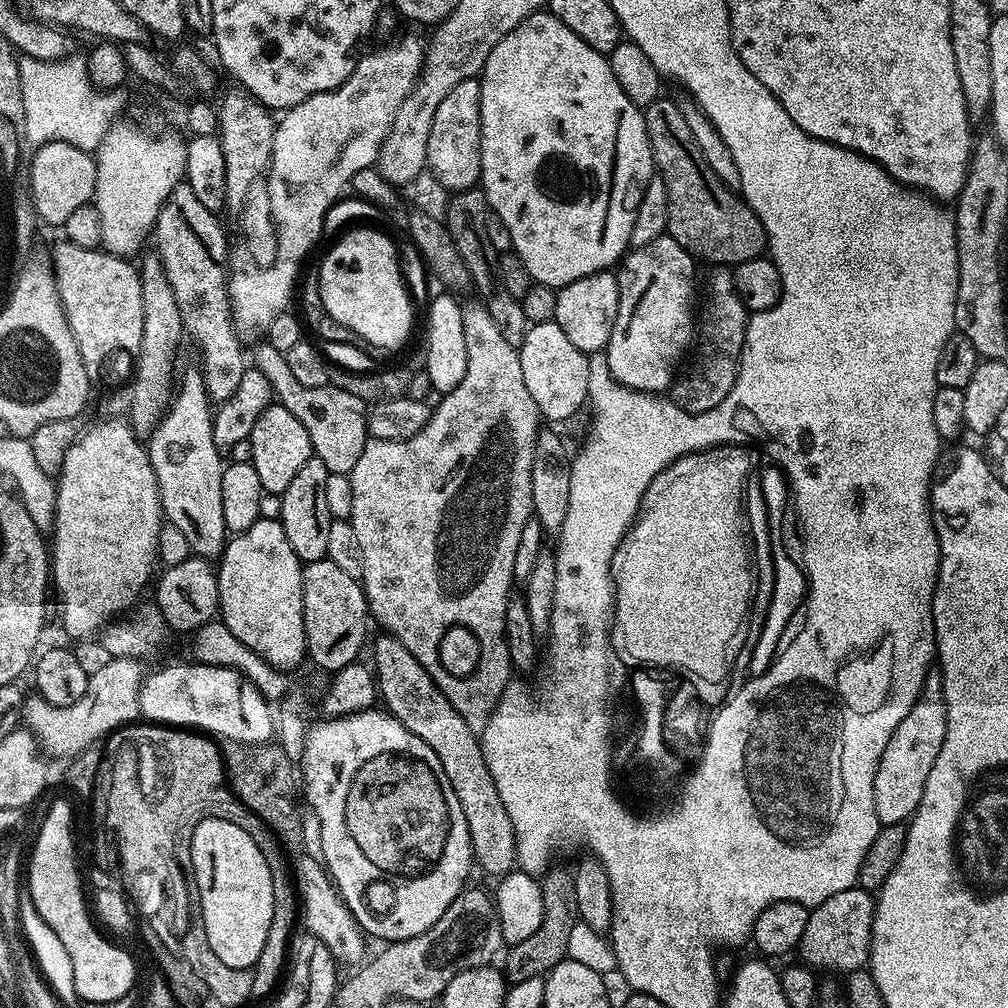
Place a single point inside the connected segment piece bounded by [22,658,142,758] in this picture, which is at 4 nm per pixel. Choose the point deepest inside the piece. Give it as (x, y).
(111, 701)

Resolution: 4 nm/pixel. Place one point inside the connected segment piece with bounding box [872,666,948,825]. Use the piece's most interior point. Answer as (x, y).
(900, 777)

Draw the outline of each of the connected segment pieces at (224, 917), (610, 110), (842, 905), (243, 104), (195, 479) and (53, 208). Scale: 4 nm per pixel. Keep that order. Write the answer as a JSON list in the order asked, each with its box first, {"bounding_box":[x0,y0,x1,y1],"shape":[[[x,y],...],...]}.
[{"bounding_box":[186,814,274,967],"shape":[[[211,814],[205,815],[203,818],[195,821],[196,829],[192,832],[192,841],[186,848],[186,855],[191,860],[196,860],[196,880],[202,885],[202,895],[204,895],[204,920],[206,922],[206,931],[212,936],[213,947],[220,951],[220,956],[227,965],[232,967],[251,967],[260,957],[262,946],[266,942],[266,934],[270,934],[270,922],[274,912],[274,892],[271,886],[270,869],[266,866],[266,861],[262,858],[258,846],[254,844],[253,833],[242,830],[242,826],[235,819],[221,818]]]},{"bounding_box":[480,10,654,290],"shape":[[[541,10],[530,14],[510,34],[490,50],[484,63],[484,70],[480,73],[480,182],[484,189],[484,197],[488,200],[488,207],[502,222],[506,222],[506,230],[510,230],[512,251],[526,266],[533,281],[544,284],[547,288],[557,290],[566,287],[578,278],[586,278],[595,272],[611,269],[629,251],[634,218],[638,206],[648,188],[648,181],[653,179],[654,165],[652,162],[652,147],[648,141],[648,131],[644,125],[644,113],[637,108],[630,98],[618,86],[614,78],[614,70],[610,66],[608,56],[594,50],[566,22],[552,15],[551,11]]]},{"bounding_box":[798,886,873,974],"shape":[[[859,886],[842,890],[826,898],[826,902],[815,905],[808,914],[806,934],[802,934],[800,939],[798,955],[804,959],[801,961],[821,973],[847,974],[861,971],[867,965],[872,944],[873,907],[873,893]]]},{"bounding_box":[218,95,275,190],"shape":[[[239,95],[228,97],[218,112],[218,135],[223,146],[223,157],[226,159],[226,182],[230,190],[249,189],[266,170],[271,160],[275,128],[273,119],[268,118],[269,113],[262,104],[245,95]]]},{"bounding_box":[146,375,226,558],"shape":[[[203,375],[183,377],[181,388],[171,408],[165,413],[159,427],[152,432],[146,447],[152,469],[156,475],[156,485],[160,495],[160,511],[170,523],[176,527],[176,532],[188,543],[193,557],[212,558],[219,557],[226,543],[226,529],[222,518],[222,474],[225,465],[220,464],[221,449],[216,447],[212,433],[213,413],[208,412],[210,401],[208,393],[204,391]]]},{"bounding_box":[28,141,96,226],"shape":[[[52,141],[31,155],[28,172],[33,204],[38,216],[50,224],[62,226],[78,206],[89,203],[96,185],[96,162],[91,152],[84,152],[67,142]]]}]

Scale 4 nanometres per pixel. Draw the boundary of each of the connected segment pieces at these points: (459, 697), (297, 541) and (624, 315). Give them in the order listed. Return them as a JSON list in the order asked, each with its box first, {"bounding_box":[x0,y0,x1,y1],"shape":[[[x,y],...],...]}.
[{"bounding_box":[350,307,538,733],"shape":[[[483,307],[465,309],[464,311],[464,333],[466,334],[466,374],[462,378],[462,382],[458,382],[458,386],[454,386],[454,390],[443,393],[439,397],[440,405],[435,405],[430,422],[418,434],[414,434],[414,438],[409,440],[374,440],[368,439],[366,446],[362,450],[362,454],[358,458],[358,462],[354,466],[354,470],[350,473],[350,487],[354,490],[354,507],[350,509],[352,515],[352,525],[354,526],[354,534],[358,537],[358,546],[362,549],[362,566],[364,567],[364,575],[362,577],[362,587],[364,590],[364,597],[368,600],[368,611],[371,619],[376,620],[381,624],[383,631],[387,635],[392,636],[397,642],[406,648],[418,660],[420,665],[426,670],[426,674],[430,674],[430,678],[442,690],[442,694],[446,694],[446,698],[450,702],[450,706],[454,706],[454,710],[458,710],[458,714],[462,716],[462,722],[466,722],[466,726],[470,728],[472,733],[483,733],[484,727],[488,724],[488,719],[491,718],[493,710],[496,709],[496,703],[500,700],[500,695],[507,687],[508,674],[513,673],[514,667],[508,655],[508,642],[505,639],[504,632],[504,619],[506,618],[506,604],[507,598],[511,591],[510,584],[514,582],[514,562],[515,555],[518,554],[518,542],[521,537],[521,531],[524,524],[530,519],[533,513],[532,500],[531,500],[531,460],[533,439],[538,431],[537,410],[534,406],[534,398],[530,398],[530,390],[526,390],[526,382],[522,382],[522,362],[520,361],[519,351],[505,338],[502,338],[502,333],[495,325],[494,318],[492,318],[487,309]]]},{"bounding_box":[280,455,333,564],"shape":[[[312,455],[308,461],[294,474],[290,486],[280,496],[280,518],[282,530],[286,530],[286,542],[294,546],[294,554],[304,564],[326,557],[326,541],[330,535],[333,519],[330,509],[326,507],[326,478],[329,476],[326,462]]]},{"bounding_box":[606,234,696,394],"shape":[[[667,234],[658,235],[645,244],[633,247],[619,261],[620,272],[615,273],[620,295],[618,314],[614,318],[614,330],[610,334],[606,349],[608,368],[616,380],[630,385],[631,388],[653,394],[663,393],[669,387],[674,369],[681,363],[680,355],[689,351],[694,340],[692,291],[696,288],[696,268],[692,263],[692,253]]]}]

